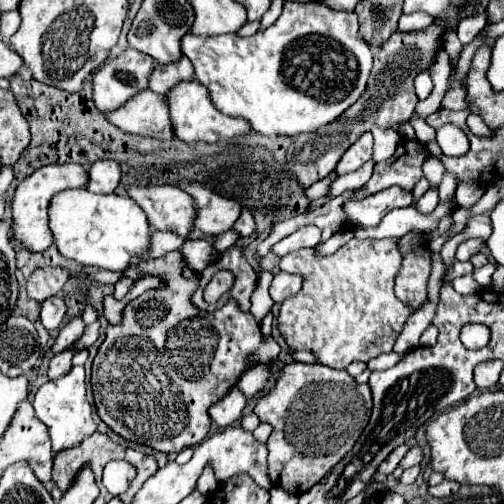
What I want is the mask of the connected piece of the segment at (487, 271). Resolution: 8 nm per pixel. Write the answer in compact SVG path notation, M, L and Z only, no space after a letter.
M494 263L482 265L482 267L474 267L472 277L480 283L480 285L490 285L490 275L494 273Z

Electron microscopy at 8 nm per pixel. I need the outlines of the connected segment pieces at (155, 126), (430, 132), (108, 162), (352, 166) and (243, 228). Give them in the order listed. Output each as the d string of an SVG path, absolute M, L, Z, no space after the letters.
M150 89L134 95L134 99L124 103L118 111L106 113L106 117L122 131L134 135L146 135L154 139L176 137L166 99Z
M412 115L412 119L410 119L410 125L414 127L414 131L416 131L416 137L420 139L420 141L424 141L426 143L426 139L434 139L434 129L426 123L426 119L424 117L420 117L420 115Z
M100 159L90 167L88 175L90 175L90 183L86 187L88 191L112 193L120 183L120 165L112 159Z
M362 133L362 137L350 145L346 149L346 153L342 155L342 159L338 161L334 173L336 175L346 175L350 171L356 171L358 167L362 167L366 161L372 159L372 147L374 147L374 139L372 139L372 133Z
M242 211L242 215L240 215L238 223L234 225L234 231L238 231L242 237L248 237L248 235L252 235L252 233L256 231L256 221L254 221L252 213L248 213L248 211Z

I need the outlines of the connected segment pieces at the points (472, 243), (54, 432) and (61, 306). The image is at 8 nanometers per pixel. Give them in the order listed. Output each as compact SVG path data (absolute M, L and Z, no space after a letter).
M468 239L468 241L464 241L464 243L458 245L458 249L456 249L456 259L458 259L458 261L468 261L470 255L478 253L482 247L484 247L484 241L482 241L482 239Z
M72 367L72 371L64 377L44 383L32 401L32 407L42 423L50 429L52 439L52 453L60 453L64 449L76 447L82 439L90 437L96 431L96 423L92 419L92 407L86 399L86 383L84 383L84 367Z
M60 295L56 297L48 297L42 301L42 311L40 311L40 321L42 325L48 329L48 331L54 331L54 329L60 329L62 327L62 321L66 319L66 303Z

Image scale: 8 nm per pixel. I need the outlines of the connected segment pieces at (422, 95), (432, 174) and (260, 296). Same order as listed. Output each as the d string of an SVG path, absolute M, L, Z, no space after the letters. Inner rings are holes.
M423 71L419 73L414 79L414 86L419 101L426 99L433 89L433 83L429 72Z
M428 159L422 169L424 169L424 177L430 181L430 187L438 189L438 185L442 183L442 177L446 173L444 165L440 161L436 161L436 159Z
M262 271L260 279L258 279L258 287L252 295L252 307L250 307L250 313L260 321L272 307L274 307L274 301L270 299L268 295L268 285L272 281L274 273L272 271Z

